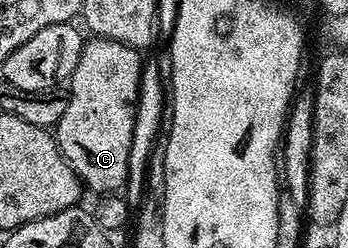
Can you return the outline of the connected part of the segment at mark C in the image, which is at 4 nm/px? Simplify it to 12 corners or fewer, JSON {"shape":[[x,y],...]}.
{"shape":[[82,46],[58,150],[87,190],[129,175],[143,58]]}

